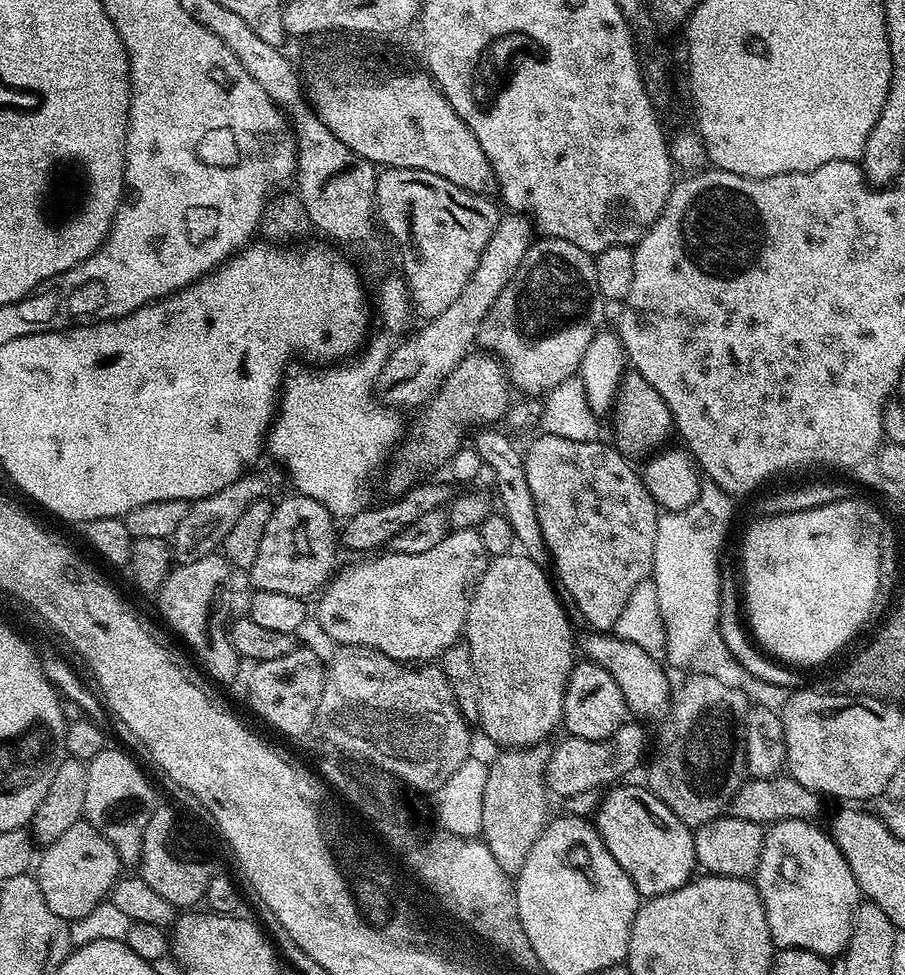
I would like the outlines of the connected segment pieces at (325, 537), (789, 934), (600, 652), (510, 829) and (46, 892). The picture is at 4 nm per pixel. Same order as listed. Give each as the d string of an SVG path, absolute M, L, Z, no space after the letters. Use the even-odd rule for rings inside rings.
M288 494L282 500L284 501L281 504L275 505L272 527L264 537L256 563L251 565L252 580L257 584L255 587L262 592L282 592L308 598L311 592L318 591L320 587L321 591L333 575L336 540L338 544L337 521L325 504L309 496Z
M811 819L777 820L767 829L762 858L754 873L754 883L764 902L764 913L772 931L772 939L780 946L809 948L825 958L833 958L845 951L854 939L852 919L860 904L862 884L844 851L827 831Z
M588 630L584 636L584 644L582 640L582 652L583 655L584 652L588 655L585 657L591 663L597 664L598 667L605 668L611 673L618 682L633 717L664 715L667 717L669 715L674 688L668 685L668 676L664 673L665 665L657 657L642 650L641 646L632 641L626 641L615 634L605 634L600 630Z
M546 744L533 745L499 754L496 762L489 765L486 790L483 791L481 831L484 843L489 846L501 870L506 875L516 876L550 819L546 773L551 747Z
M82 818L74 826L70 826L70 830L66 830L62 838L47 845L43 851L44 857L41 860L39 857L34 868L34 875L42 890L42 898L46 898L46 906L55 914L57 920L75 922L84 918L111 893L116 881L121 879L122 861L116 853L115 846L97 828L89 824L87 819Z

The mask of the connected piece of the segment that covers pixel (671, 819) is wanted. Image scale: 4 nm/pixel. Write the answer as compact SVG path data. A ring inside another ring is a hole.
M613 787L608 797L600 804L600 813L594 816L594 822L604 838L604 844L612 851L614 858L622 866L622 870L630 877L633 886L641 897L651 898L665 896L674 890L684 887L693 879L697 871L696 851L694 850L694 832L687 824L675 816L662 802L655 791L644 788Z

